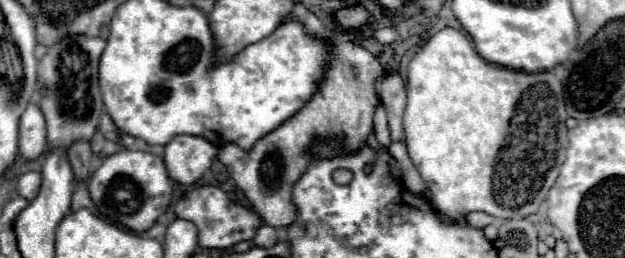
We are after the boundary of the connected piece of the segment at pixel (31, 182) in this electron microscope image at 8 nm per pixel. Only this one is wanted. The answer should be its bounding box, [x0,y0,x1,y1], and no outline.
[16,171,40,201]

